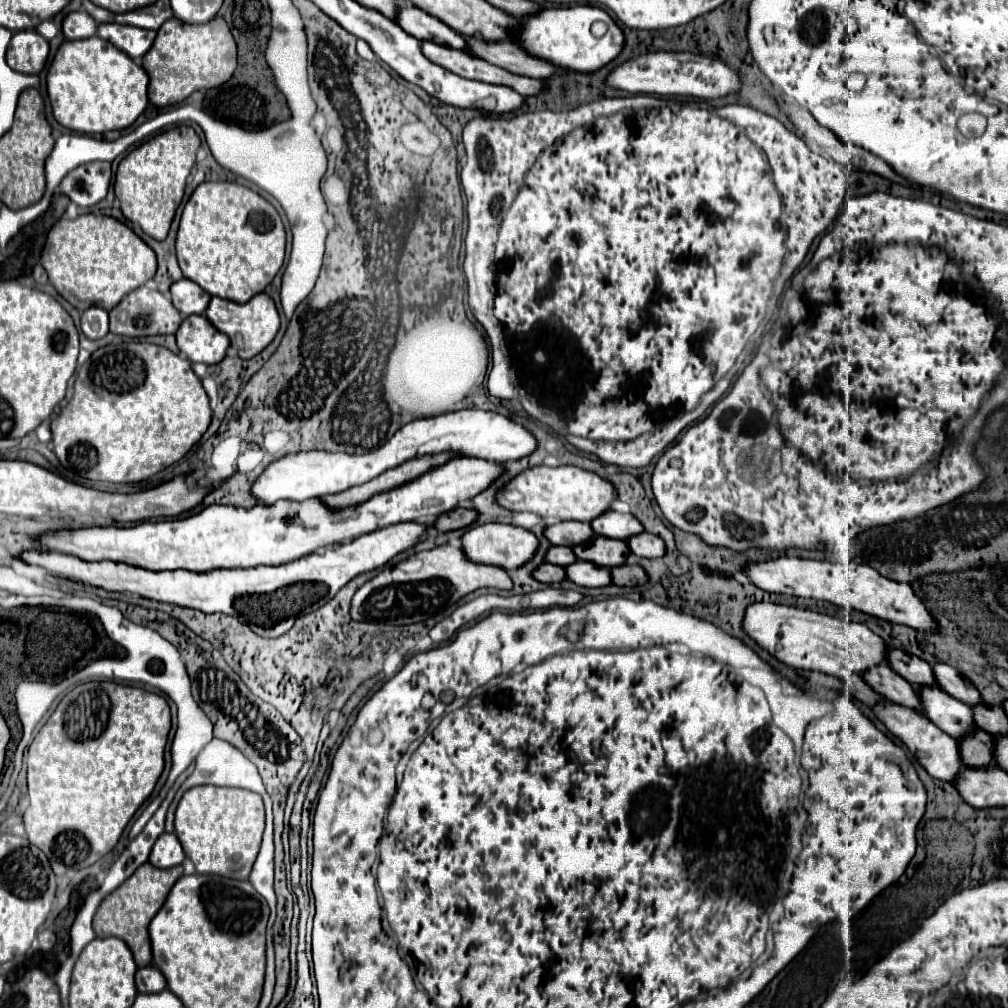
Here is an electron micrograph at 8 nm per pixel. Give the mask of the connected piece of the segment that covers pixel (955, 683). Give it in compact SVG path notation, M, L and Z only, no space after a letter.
M935 663L935 665L933 665L933 673L935 673L937 685L939 685L945 693L949 693L951 697L955 697L955 699L959 699L959 701L965 701L967 705L975 705L975 703L981 701L981 695L979 695L979 691L975 689L975 685L973 685L967 677L959 675L959 671L953 669L951 665Z

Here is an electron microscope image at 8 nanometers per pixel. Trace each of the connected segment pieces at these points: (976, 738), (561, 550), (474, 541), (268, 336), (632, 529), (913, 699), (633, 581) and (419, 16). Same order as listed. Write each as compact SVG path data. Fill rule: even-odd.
M973 727L965 737L959 739L961 743L961 761L967 767L987 767L993 763L993 737L979 727Z
M549 547L547 549L547 555L545 555L545 561L547 563L553 563L553 565L567 567L567 565L575 563L577 557L573 555L573 551L569 547Z
M487 523L487 525L479 525L469 529L463 537L463 553L469 561L473 563L485 563L485 565L495 565L501 569L517 569L521 567L525 561L529 561L539 545L537 537L523 529L523 527L515 527L515 525L501 525L501 523Z
M259 293L247 303L235 303L229 299L211 297L205 315L221 333L225 333L231 339L231 347L237 351L241 359L251 359L253 355L261 353L279 331L279 315L273 299L267 293Z
M605 511L591 521L591 529L595 531L595 535L603 535L611 539L629 539L641 533L643 525L629 513L625 515L617 511Z
M875 665L873 669L867 669L863 673L863 679L875 691L879 691L881 697L885 697L885 699L889 699L893 703L907 705L907 707L913 707L913 709L921 711L917 691L911 687L911 683L901 679L889 665Z
M619 565L611 569L611 581L613 585L643 585L645 583L645 571L639 565Z
M399 7L397 23L419 41L435 41L453 49L465 49L465 41L457 31L449 29L445 23L421 11L419 7Z

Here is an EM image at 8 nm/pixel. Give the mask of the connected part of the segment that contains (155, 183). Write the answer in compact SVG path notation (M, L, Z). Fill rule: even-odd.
M189 125L163 131L137 149L133 149L117 167L115 173L115 197L121 203L125 219L137 223L149 237L165 239L185 191L185 179L195 163L201 139Z

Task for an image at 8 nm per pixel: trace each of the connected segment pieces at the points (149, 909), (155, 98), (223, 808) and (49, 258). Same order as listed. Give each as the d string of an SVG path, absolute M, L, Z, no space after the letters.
M143 863L125 883L121 883L113 893L109 893L95 917L93 917L93 929L97 933L97 937L119 937L123 939L133 957L135 957L135 963L139 967L145 967L151 963L151 943L149 943L149 933L147 933L147 927L149 927L149 921L155 917L155 913L161 909L169 889L175 885L175 881L183 875L183 867L171 867L171 869L157 869L153 867L151 863Z
M215 17L203 25L189 25L169 19L157 31L153 47L143 55L143 69L149 73L149 101L157 107L181 103L197 89L219 87L237 67L237 47L225 19Z
M215 785L193 787L183 793L175 811L175 835L179 837L185 855L195 863L197 873L203 875L247 879L255 863L255 857L259 853L263 827L265 827L265 811L263 811L261 795L245 789L229 789L229 787L215 787Z
M79 215L77 219L65 219L61 217L49 231L47 235L47 243L45 243L45 253L41 255L41 265L45 267L51 285L55 285L55 289L61 295L71 295L73 299L77 299L77 303L89 303L89 305L97 305L101 309L113 309L127 293L139 289L141 285L145 285L157 271L157 261L155 261L155 253L151 247L147 247L127 225L123 225L121 221L107 217L107 215Z

